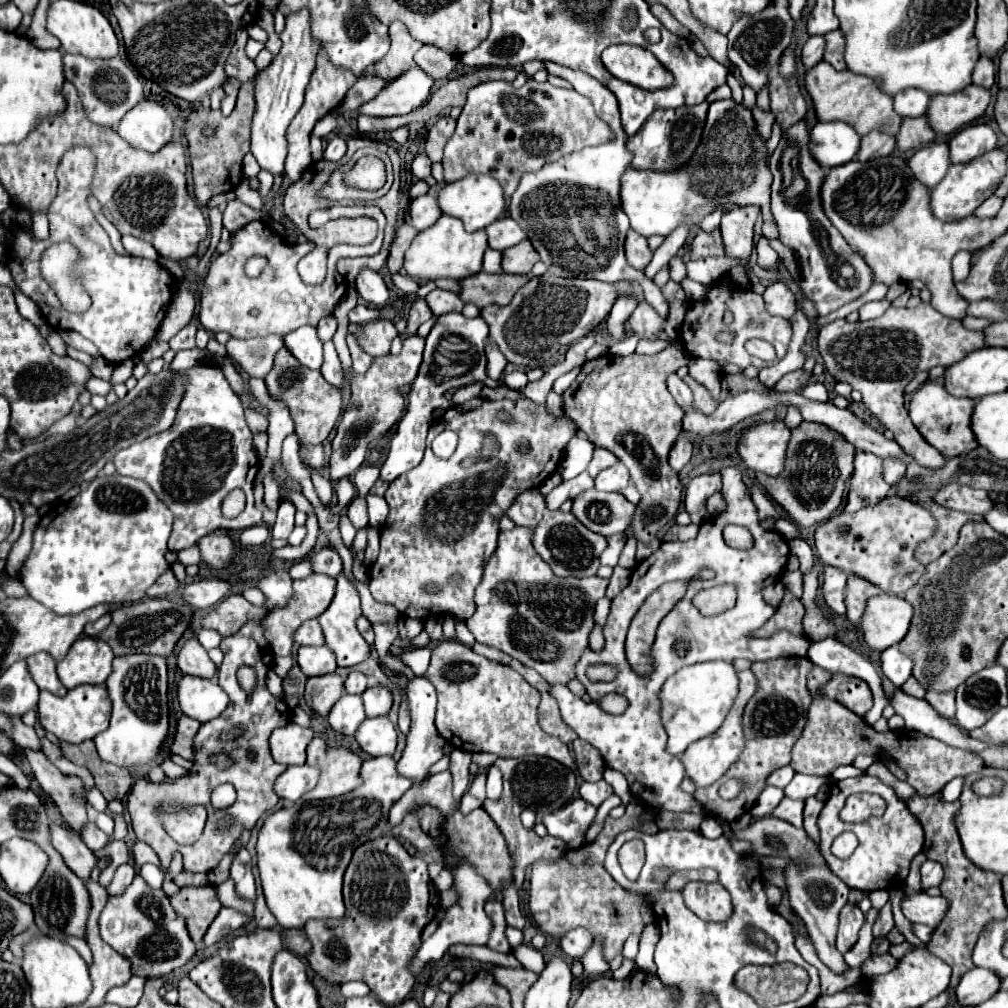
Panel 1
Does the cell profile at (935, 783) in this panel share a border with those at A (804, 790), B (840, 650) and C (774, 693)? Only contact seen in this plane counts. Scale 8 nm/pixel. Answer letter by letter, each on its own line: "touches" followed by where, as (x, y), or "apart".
A: touches (812, 774)
B: touches (823, 668)
C: touches (806, 716)

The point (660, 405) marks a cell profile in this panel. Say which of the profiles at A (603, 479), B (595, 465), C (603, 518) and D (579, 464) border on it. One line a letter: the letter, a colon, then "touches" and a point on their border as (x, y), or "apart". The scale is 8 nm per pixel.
A: touches (628, 472)
B: touches (611, 451)
C: touches (633, 517)
D: touches (588, 438)

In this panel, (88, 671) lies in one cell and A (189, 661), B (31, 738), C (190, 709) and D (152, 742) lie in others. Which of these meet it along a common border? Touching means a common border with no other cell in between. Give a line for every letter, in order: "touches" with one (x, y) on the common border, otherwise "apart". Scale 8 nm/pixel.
A: apart
B: apart
C: apart
D: touches (111, 671)

